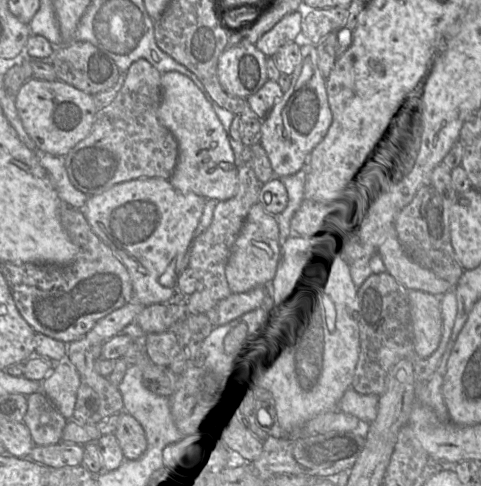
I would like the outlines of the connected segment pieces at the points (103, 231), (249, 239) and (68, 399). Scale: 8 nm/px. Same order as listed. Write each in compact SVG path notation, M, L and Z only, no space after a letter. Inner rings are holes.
M139 178L118 183L106 191L89 196L81 208L93 232L122 261L130 275L133 296L130 302L98 320L85 334L87 339L104 342L119 334L123 328L134 322L144 306L167 302L177 291L176 263L190 249L193 234L197 228L206 203L204 197L194 193L177 191L169 180L162 178Z
M254 204L232 247L225 268L225 276L233 293L246 292L258 286L270 285L281 256L281 239L277 216Z
M66 359L55 362L53 371L42 381L42 391L68 420L73 418L80 377Z

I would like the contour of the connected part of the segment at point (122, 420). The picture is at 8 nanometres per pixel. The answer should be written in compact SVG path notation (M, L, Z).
M126 411L119 413L117 428L113 434L119 442L125 459L136 460L147 448L147 438L143 427Z

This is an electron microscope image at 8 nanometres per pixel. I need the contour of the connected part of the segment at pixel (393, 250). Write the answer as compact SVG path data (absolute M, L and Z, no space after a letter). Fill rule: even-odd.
M395 227L378 249L386 271L407 290L419 290L441 297L453 287L432 271L412 260L402 248Z

